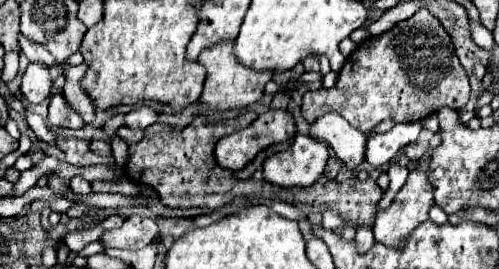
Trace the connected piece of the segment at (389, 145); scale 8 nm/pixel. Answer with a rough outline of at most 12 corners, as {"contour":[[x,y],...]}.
{"contour":[[420,122],[368,136],[366,162],[392,162],[418,138]]}

